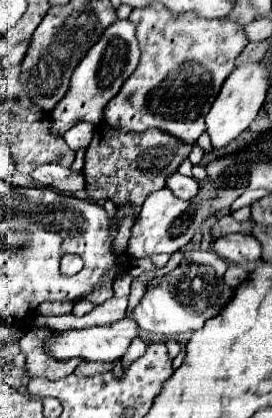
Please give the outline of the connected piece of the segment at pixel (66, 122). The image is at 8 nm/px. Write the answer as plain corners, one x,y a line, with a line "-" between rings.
118,20
110,28
106,28
102,38
90,48
90,52
74,70
66,96
56,104
54,112
50,114
52,116
50,132
54,132
54,136
64,136
78,122
98,124
106,104
112,100
112,96
116,96
116,92
122,88
128,76
136,70
138,58
140,50
134,34
134,24
130,20

